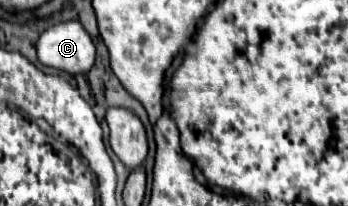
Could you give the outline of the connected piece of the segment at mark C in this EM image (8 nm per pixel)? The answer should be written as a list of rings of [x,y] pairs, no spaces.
[[[79,20],[49,26],[37,42],[41,64],[71,74],[87,74],[95,62],[95,44]]]

